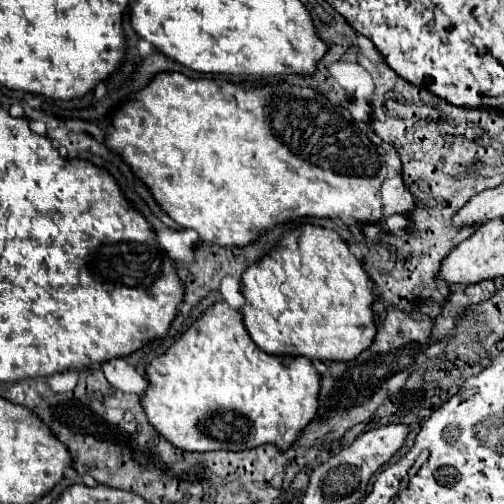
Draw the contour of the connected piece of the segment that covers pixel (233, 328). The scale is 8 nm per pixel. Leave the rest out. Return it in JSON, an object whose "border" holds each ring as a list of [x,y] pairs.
{"border":[[[216,303],[148,369],[148,391],[142,397],[150,423],[174,447],[184,451],[242,451],[258,445],[276,445],[288,451],[300,433],[318,417],[320,409],[320,375],[308,359],[274,357],[256,347],[250,339],[242,313],[228,303]]]}

